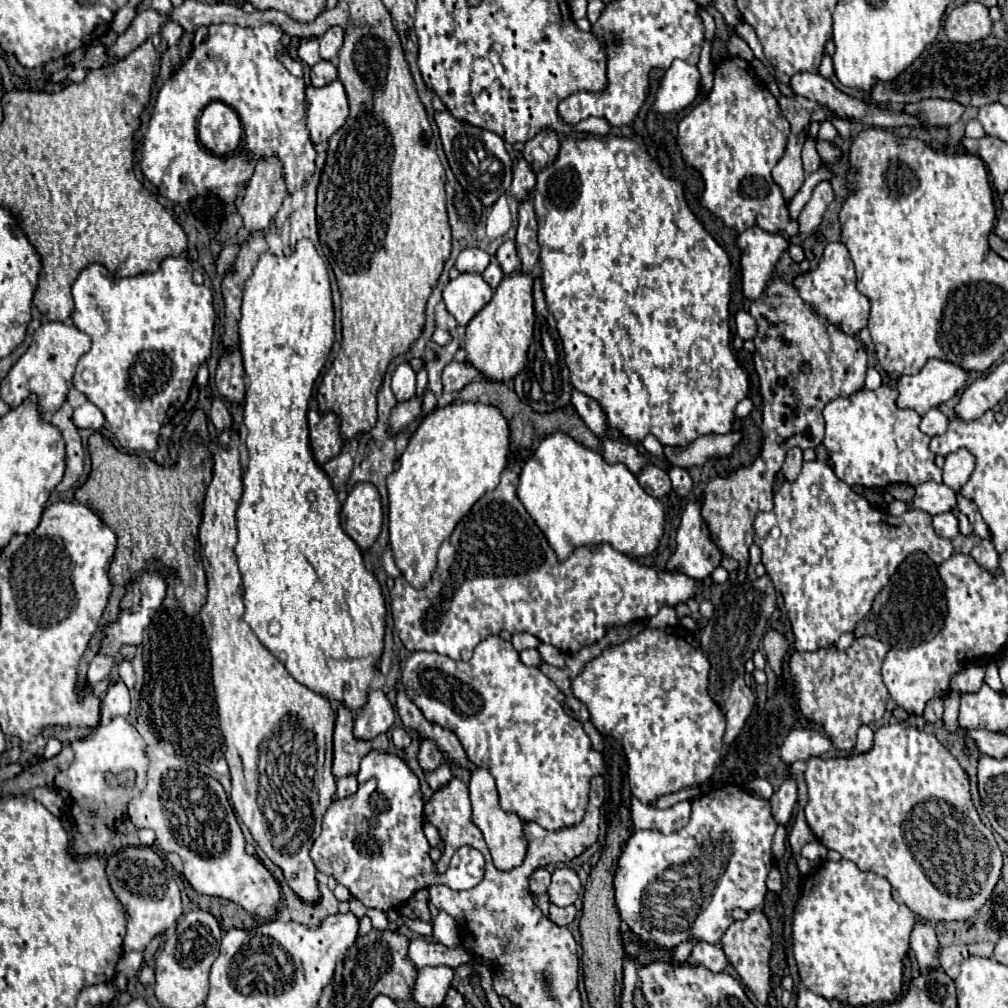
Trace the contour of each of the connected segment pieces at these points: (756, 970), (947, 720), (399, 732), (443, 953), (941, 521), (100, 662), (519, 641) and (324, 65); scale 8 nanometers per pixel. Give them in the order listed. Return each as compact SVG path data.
M751 911L745 921L733 921L731 927L721 937L721 947L739 973L741 981L753 991L759 1003L769 1005L769 993L771 993L771 969L769 969L769 957L771 957L771 927L763 911Z
M951 691L951 695L947 695L945 701L945 715L943 715L943 723L945 723L945 729L949 733L959 733L963 731L957 717L959 717L959 693L957 691Z
M395 727L395 729L391 731L391 741L395 743L395 747L405 749L407 745L411 743L412 739L409 735L407 735L407 731L405 731L403 727Z
M413 939L409 945L409 959L421 969L427 965L449 965L457 969L463 963L471 961L471 953L463 947L457 945L453 949L441 945L439 941L425 941L425 939Z
M941 513L941 515L935 515L933 517L933 527L935 527L935 533L939 537L947 537L947 539L953 539L959 535L959 521L953 513Z
M95 655L93 661L89 663L89 671L87 671L87 679L91 683L97 683L105 677L109 677L109 673L115 669L115 659L111 655Z
M513 633L511 635L511 645L517 649L517 651L523 651L523 649L535 649L541 641L537 637L533 637L531 633Z
M319 61L317 65L311 67L311 85L313 87L323 87L327 83L331 83L333 79L337 79L337 69L331 61Z

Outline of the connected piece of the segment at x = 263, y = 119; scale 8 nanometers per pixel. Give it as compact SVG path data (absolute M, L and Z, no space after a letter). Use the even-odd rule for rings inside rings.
M267 23L261 27L239 27L239 25L209 25L207 39L193 47L189 57L181 63L181 67L161 85L155 105L149 117L147 131L141 139L141 161L139 169L149 179L159 195L167 197L173 203L187 203L195 199L197 195L213 193L223 203L235 203L241 191L249 185L249 179L255 173L257 161L267 157L277 157L283 163L283 181L287 185L287 193L295 193L303 189L315 171L315 157L317 151L313 147L313 141L309 137L309 129L305 123L305 83L303 79L293 77L283 63L279 61L279 55L289 55L289 47L281 43L283 29L279 25ZM211 101L223 101L225 105L233 107L239 113L239 119L243 123L245 131L245 143L241 149L237 149L231 155L219 157L203 149L197 141L197 121L201 111Z

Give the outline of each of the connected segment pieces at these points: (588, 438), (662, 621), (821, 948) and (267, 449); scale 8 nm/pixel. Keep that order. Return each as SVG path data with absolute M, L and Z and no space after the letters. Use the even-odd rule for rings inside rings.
M481 377L481 381L473 381L469 383L461 395L455 399L457 403L461 401L471 401L471 403L499 403L503 415L507 415L507 421L509 421L509 427L511 427L511 451L509 451L509 463L513 465L523 465L533 453L535 449L539 447L539 443L543 441L543 437L551 435L551 431L563 431L567 435L571 435L577 443L583 443L585 447L591 447L595 451L601 449L601 439L597 435L593 435L593 431L583 423L583 419L575 413L575 409L571 405L567 405L567 409L559 409L555 413L535 413L527 403L523 403L517 393L503 381L497 381L497 383L491 383L489 379Z
M665 605L665 607L659 609L659 613L655 617L647 619L645 623L647 623L647 627L659 627L659 629L663 629L663 627L675 627L679 623L679 617L675 613L675 607Z
M825 861L813 875L813 885L803 891L793 911L793 953L799 967L801 983L815 995L835 999L849 1007L865 1007L873 1003L893 1003L901 995L903 959L909 953L911 931L917 923L927 923L921 915L891 897L891 885L885 877L861 871L855 863Z
M299 239L291 255L271 255L271 253L261 253L259 261L253 269L253 275L245 281L243 289L243 305L241 305L241 319L239 319L239 349L243 355L243 367L245 367L245 379L247 379L247 391L245 391L245 405L243 405L243 415L245 415L245 427L247 427L247 439L245 445L249 449L249 465L243 475L243 497L239 501L237 509L237 531L239 531L239 543L235 547L235 555L239 561L239 569L243 575L243 593L245 593L245 623L251 627L251 631L257 635L257 639L283 663L287 673L303 683L305 687L325 695L331 701L343 703L351 711L359 711L363 703L367 703L367 689L371 685L377 659L383 649L383 635L385 635L385 601L381 595L381 587L373 573L365 569L363 563L363 553L357 547L357 543L343 531L341 527L341 505L337 501L337 495L331 487L331 481L323 473L323 469L315 463L311 449L309 449L309 429L307 429L307 407L309 399L313 393L315 379L319 377L321 369L327 363L327 357L333 347L333 301L331 301L331 287L329 287L329 275L323 259L319 257L317 249L309 239ZM315 491L317 503L311 503L307 499L307 493Z

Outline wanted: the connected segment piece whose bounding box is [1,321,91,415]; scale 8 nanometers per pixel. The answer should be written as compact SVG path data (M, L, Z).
M47 321L37 327L33 333L33 341L29 349L19 357L19 361L11 367L7 377L1 381L1 399L9 407L17 407L29 393L39 397L39 411L43 415L55 413L67 399L69 389L73 387L73 373L79 359L89 351L91 339L79 331L75 325L53 323Z

